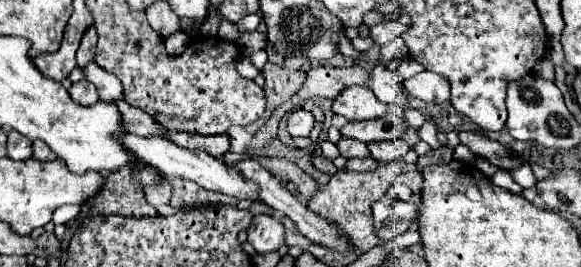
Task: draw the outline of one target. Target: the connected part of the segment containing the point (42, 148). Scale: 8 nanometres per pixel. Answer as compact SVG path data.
M34 141L34 159L38 161L54 161L56 155L50 151L50 147L44 141Z

